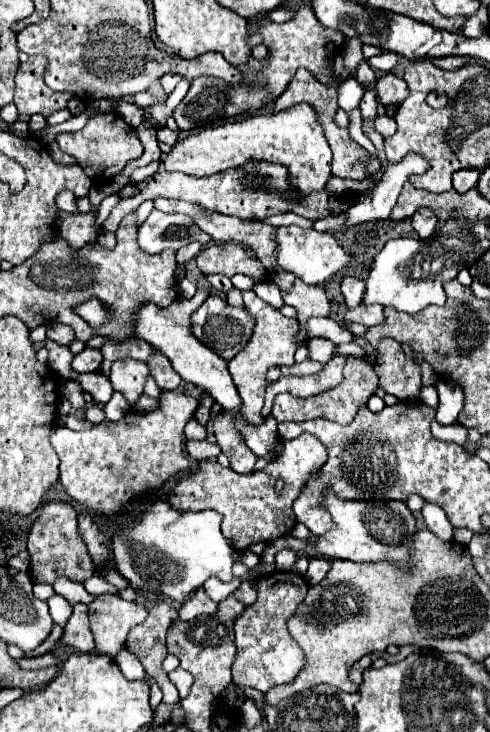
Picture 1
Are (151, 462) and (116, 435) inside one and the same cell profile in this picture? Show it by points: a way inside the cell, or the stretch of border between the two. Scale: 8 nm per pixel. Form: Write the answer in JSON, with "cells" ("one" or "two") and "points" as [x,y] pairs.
{"cells":"one","points":[[136,450]]}

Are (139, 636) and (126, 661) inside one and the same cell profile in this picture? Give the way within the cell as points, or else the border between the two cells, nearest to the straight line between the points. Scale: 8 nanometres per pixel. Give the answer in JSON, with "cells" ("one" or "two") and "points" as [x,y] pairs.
{"cells":"two","points":[[125,648],[128,648],[128,651],[140,660],[147,676],[153,682]]}

